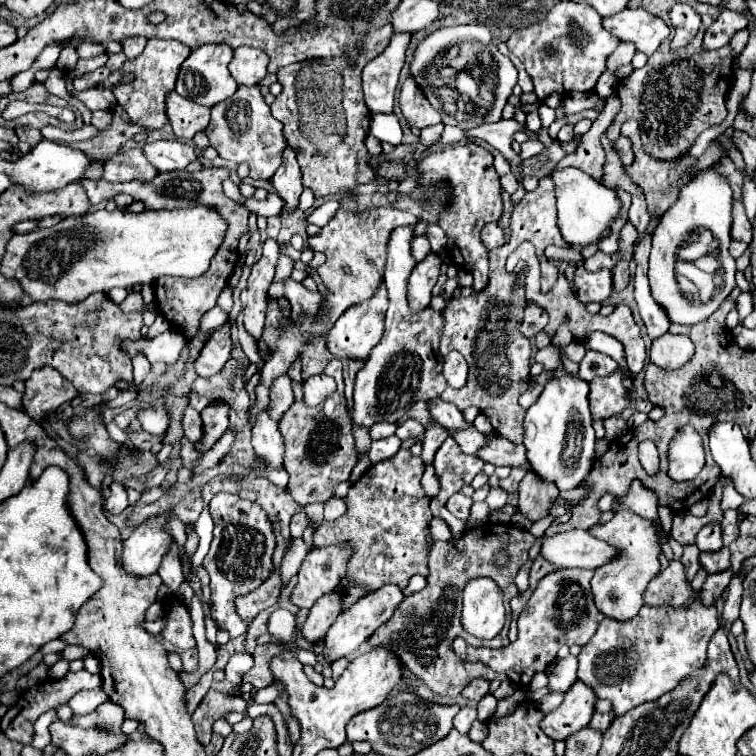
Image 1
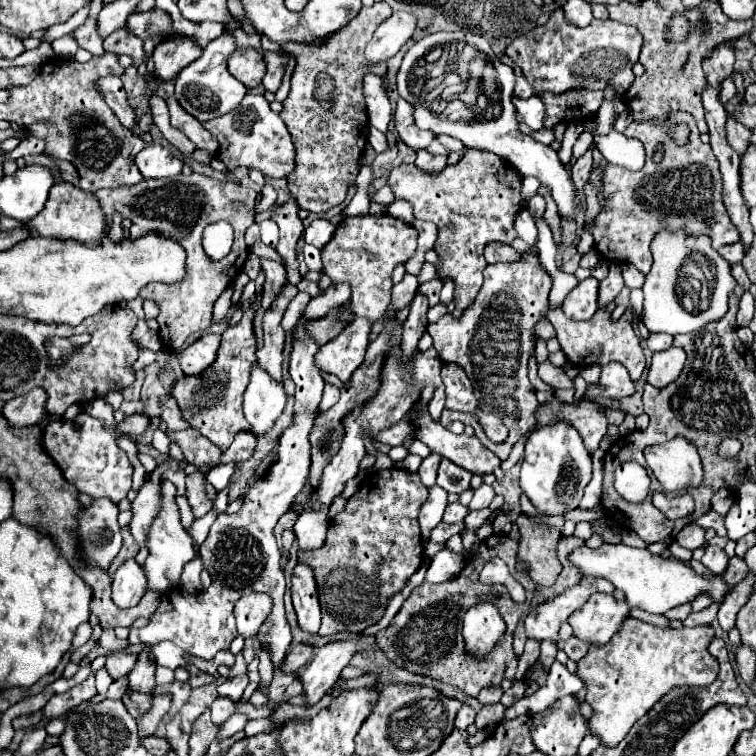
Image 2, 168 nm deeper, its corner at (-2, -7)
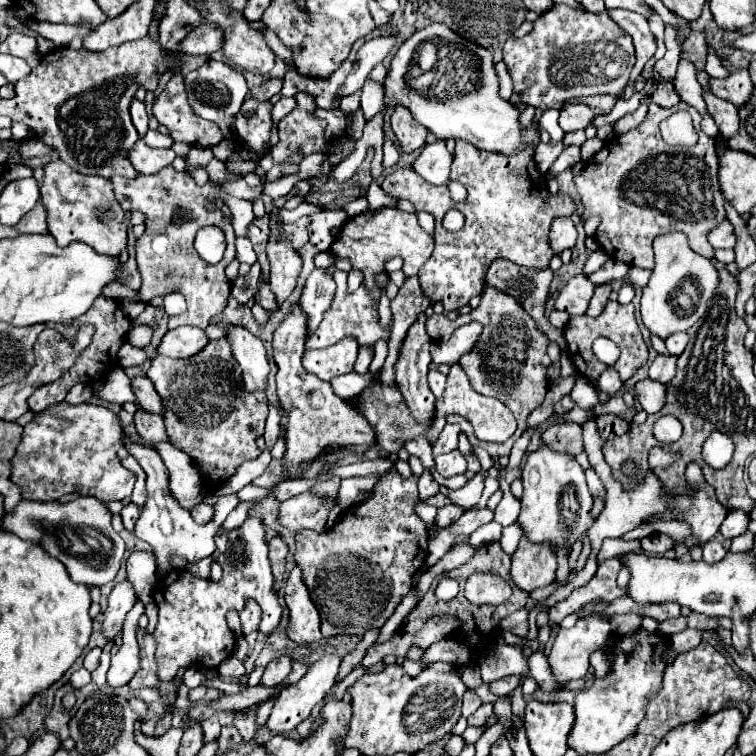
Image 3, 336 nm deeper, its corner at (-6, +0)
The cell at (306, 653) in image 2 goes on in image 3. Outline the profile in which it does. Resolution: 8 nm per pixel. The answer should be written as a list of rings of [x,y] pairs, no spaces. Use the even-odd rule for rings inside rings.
[[[281,656],[281,658],[267,664],[267,668],[265,668],[263,676],[261,676],[261,686],[267,686],[267,688],[277,686],[287,678],[289,672],[291,672],[291,658]]]

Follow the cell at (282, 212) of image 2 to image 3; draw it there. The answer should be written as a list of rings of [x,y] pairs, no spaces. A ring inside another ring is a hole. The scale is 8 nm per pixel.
[[[271,220],[271,240],[267,244],[267,258],[271,264],[269,284],[277,304],[281,306],[295,290],[301,272],[301,256],[285,238],[281,224],[275,220]]]

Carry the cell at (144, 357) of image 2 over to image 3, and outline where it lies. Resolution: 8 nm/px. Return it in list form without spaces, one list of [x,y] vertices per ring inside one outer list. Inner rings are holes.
[[[123,342],[123,346],[119,348],[117,356],[119,356],[119,366],[121,366],[121,368],[139,366],[139,364],[143,364],[143,362],[149,358],[143,348],[135,348],[135,346],[131,346],[129,342]]]

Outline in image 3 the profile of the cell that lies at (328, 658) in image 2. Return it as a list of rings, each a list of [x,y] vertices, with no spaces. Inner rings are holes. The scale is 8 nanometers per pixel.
[[[333,654],[331,656],[323,656],[321,660],[313,662],[311,668],[309,668],[309,672],[299,682],[289,684],[287,688],[281,690],[281,694],[279,694],[279,698],[277,698],[277,702],[275,702],[273,710],[271,710],[271,716],[269,716],[269,720],[267,720],[265,726],[273,734],[287,734],[293,728],[297,728],[297,724],[301,724],[311,714],[313,706],[319,704],[325,698],[325,694],[331,690],[331,686],[335,684],[335,676],[339,672],[339,664],[341,664],[341,658],[333,656]]]

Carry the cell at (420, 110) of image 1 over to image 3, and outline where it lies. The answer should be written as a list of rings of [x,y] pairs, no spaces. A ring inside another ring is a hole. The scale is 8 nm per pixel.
[[[397,106],[391,114],[391,130],[395,134],[395,142],[401,148],[401,152],[415,152],[419,150],[427,140],[427,130],[413,120],[411,112],[407,108]]]

